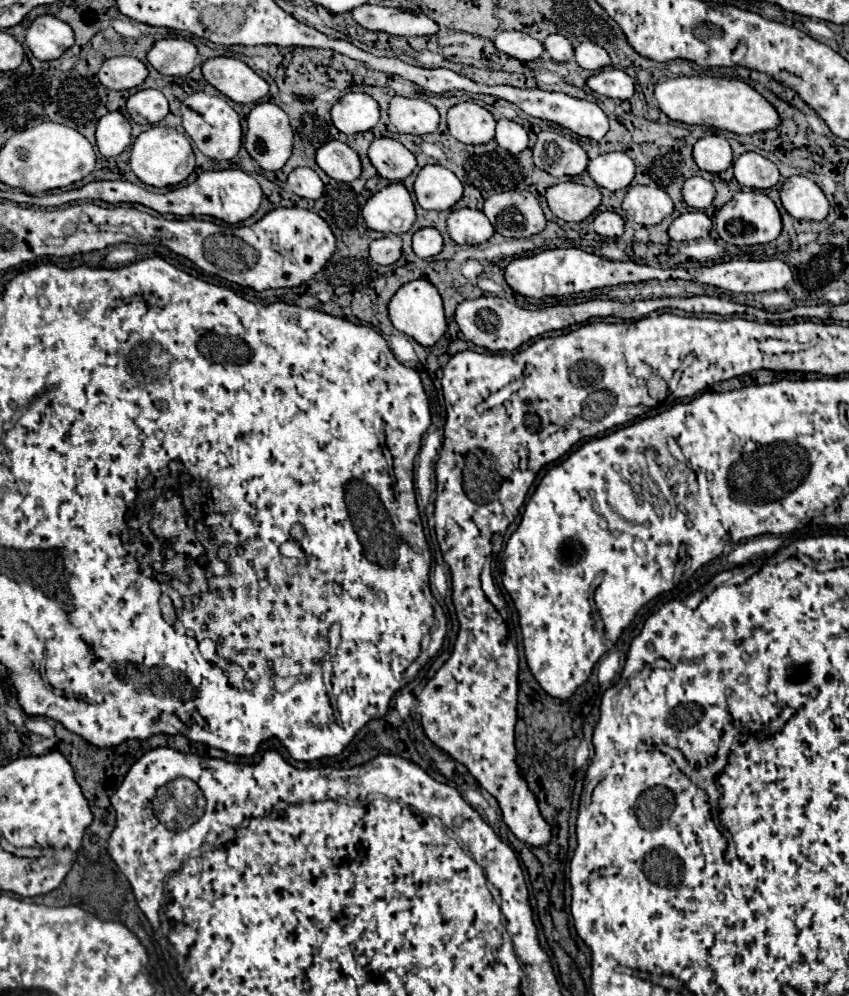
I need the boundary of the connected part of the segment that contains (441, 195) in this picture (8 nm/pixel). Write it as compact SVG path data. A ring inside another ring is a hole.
M424 166L414 182L416 200L424 210L450 210L464 192L462 182L444 166Z

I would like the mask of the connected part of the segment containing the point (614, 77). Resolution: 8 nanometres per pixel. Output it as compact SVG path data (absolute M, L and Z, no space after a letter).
M606 68L606 70L590 76L586 80L586 84L594 92L598 92L602 96L608 96L608 98L628 100L634 94L634 80L626 72L616 70L616 68Z

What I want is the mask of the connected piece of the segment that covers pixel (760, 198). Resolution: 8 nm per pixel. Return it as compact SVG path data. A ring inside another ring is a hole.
M738 192L728 204L718 210L716 216L716 230L720 238L734 246L754 246L754 244L768 244L780 236L782 218L776 204L762 192Z

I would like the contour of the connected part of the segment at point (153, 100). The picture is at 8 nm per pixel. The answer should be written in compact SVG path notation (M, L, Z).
M138 90L128 98L126 108L136 124L156 124L170 112L168 100L160 90Z

